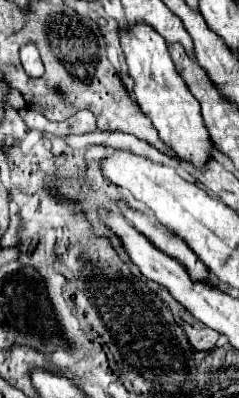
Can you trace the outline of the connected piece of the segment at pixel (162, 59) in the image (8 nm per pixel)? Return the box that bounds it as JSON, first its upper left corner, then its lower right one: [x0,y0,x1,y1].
[120,22,210,166]

